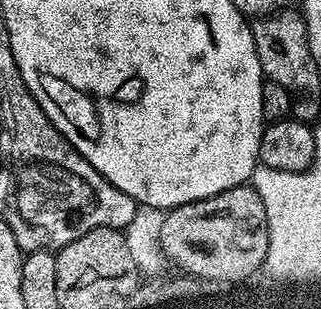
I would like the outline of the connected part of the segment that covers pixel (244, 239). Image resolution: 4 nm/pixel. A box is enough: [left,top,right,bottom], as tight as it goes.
[160,185,269,279]

